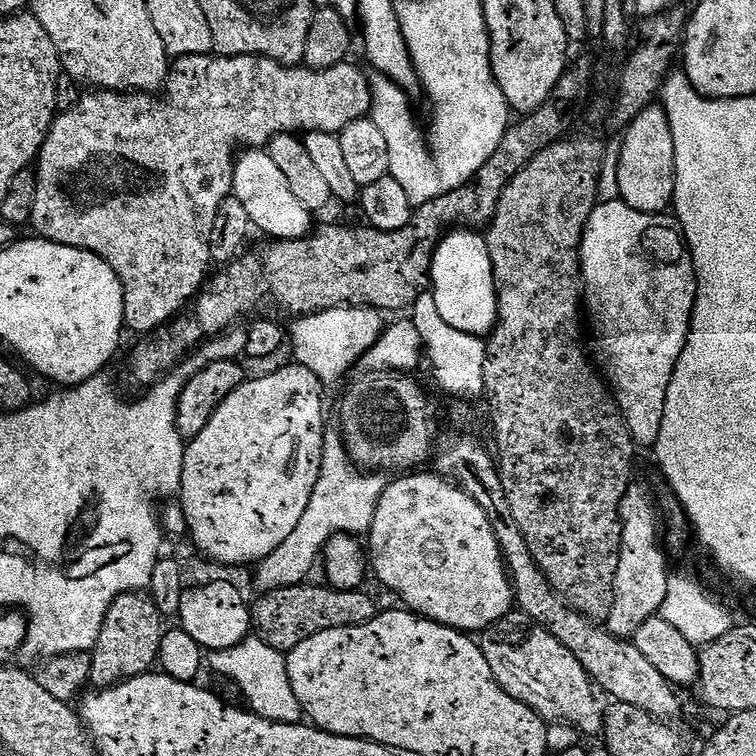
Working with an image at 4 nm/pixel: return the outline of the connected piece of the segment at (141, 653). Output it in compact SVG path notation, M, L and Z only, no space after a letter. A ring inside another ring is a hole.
M144 590L123 592L106 610L102 630L98 634L91 653L91 674L89 683L96 687L110 688L130 677L143 676L153 669L159 659L159 649L166 631L154 598Z

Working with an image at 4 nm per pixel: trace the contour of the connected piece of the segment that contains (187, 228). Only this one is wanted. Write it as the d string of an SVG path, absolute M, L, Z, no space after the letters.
M182 56L171 65L164 100L156 94L143 92L105 92L93 91L92 96L81 95L74 108L61 111L52 122L52 128L40 148L40 154L34 164L36 173L36 193L34 210L30 221L35 235L42 240L49 240L62 246L86 250L102 258L118 274L124 287L124 322L127 331L136 334L152 334L163 328L177 314L189 307L190 301L203 289L210 258L210 230L214 230L214 218L218 206L225 196L232 191L232 168L236 165L238 150L260 150L276 136L285 134L303 134L305 132L341 133L346 126L365 119L372 110L372 85L370 76L363 67L355 68L352 62L330 66L330 70L314 70L307 66L289 66L279 64L265 56Z

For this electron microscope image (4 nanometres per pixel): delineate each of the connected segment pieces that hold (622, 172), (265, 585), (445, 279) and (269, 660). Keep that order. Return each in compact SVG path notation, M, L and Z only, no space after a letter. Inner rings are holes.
M649 106L643 108L634 119L623 129L621 139L621 158L618 160L618 190L619 199L639 212L654 212L664 214L673 207L672 195L676 189L676 167L674 166L674 138L670 134L668 116L663 107Z
M336 430L324 433L324 449L322 450L322 466L320 477L314 486L314 494L310 494L310 506L306 506L298 526L294 526L290 538L278 546L255 565L256 592L263 594L270 590L278 590L286 586L303 584L309 579L312 567L317 567L328 539L339 532L353 534L367 533L374 522L374 514L378 510L378 502L386 487L386 480L376 470L364 471L359 464L348 456L348 447L344 444L343 435Z
M452 230L432 256L430 291L446 326L471 336L487 337L496 326L498 302L487 239L476 230Z
M246 638L233 648L211 653L212 668L220 676L233 680L244 695L243 703L257 716L272 720L276 724L298 724L305 719L294 686L290 686L290 674L285 653L266 646L258 638ZM248 703L248 704L247 704Z

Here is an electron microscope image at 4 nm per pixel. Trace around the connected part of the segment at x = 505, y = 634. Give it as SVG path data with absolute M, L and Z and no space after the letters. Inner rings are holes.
M505 623L503 626L489 626L483 629L478 643L486 662L490 662L490 670L494 678L514 698L518 698L526 706L530 706L539 716L548 722L563 722L576 725L577 730L585 737L601 731L604 726L602 704L596 701L598 697L594 681L588 672L550 634L539 626L519 628L516 624Z

